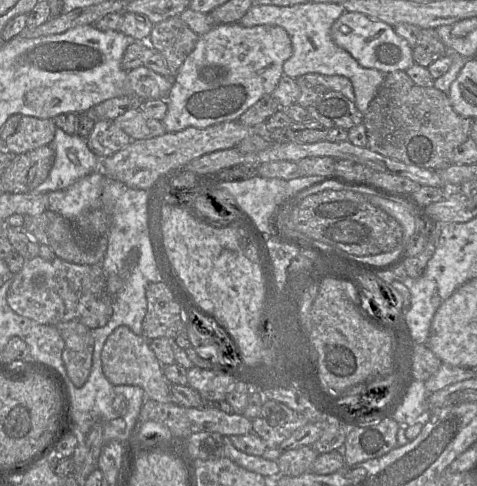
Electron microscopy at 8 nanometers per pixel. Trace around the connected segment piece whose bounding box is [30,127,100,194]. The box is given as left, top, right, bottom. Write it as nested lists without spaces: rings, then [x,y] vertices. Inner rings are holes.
[[[57,127],[50,146],[55,152],[53,166],[46,180],[30,192],[32,194],[63,190],[99,168],[100,160],[89,149],[87,139],[80,137],[78,134],[69,135]]]

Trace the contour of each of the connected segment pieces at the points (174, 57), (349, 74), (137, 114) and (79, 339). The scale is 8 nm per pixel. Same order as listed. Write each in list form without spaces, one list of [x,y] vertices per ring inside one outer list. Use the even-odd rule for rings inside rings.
[[[175,15],[154,24],[147,41],[150,47],[154,47],[164,56],[173,79],[195,48],[199,37],[179,15]]]
[[[314,1],[293,6],[252,5],[238,23],[245,27],[268,24],[284,28],[290,36],[293,54],[284,62],[283,74],[293,79],[307,73],[345,76],[352,82],[354,88],[354,104],[359,112],[364,114],[377,94],[385,74],[375,68],[361,66],[349,52],[333,41],[331,27],[344,11],[345,8],[341,3]]]
[[[130,109],[113,121],[131,140],[144,140],[166,133],[164,124],[146,116],[140,109]]]
[[[79,321],[61,322],[56,328],[65,342],[62,360],[67,376],[75,387],[81,388],[92,369],[94,338],[90,329]]]

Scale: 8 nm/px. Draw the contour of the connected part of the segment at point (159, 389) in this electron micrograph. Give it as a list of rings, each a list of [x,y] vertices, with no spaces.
[[[120,326],[109,335],[102,350],[101,360],[104,375],[111,384],[139,386],[144,390],[146,399],[173,403],[170,391],[172,384],[164,375],[164,366],[150,348],[149,341],[133,333],[129,327]]]

